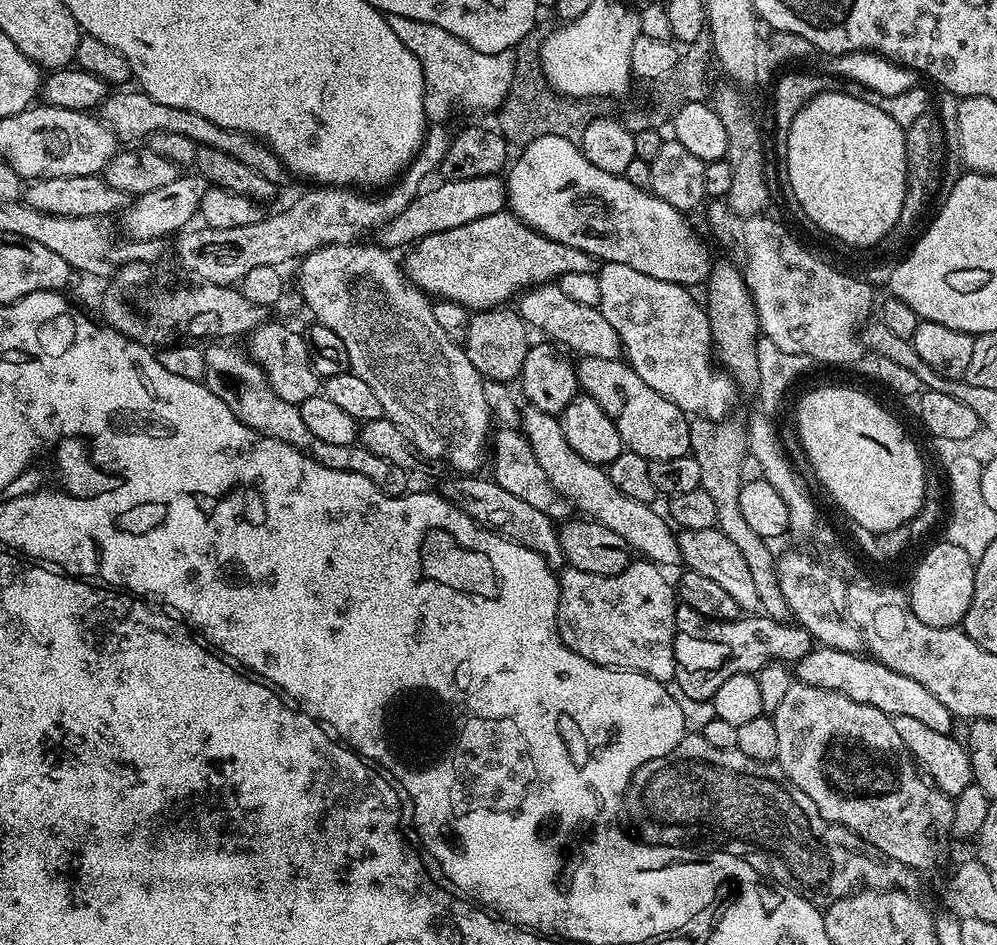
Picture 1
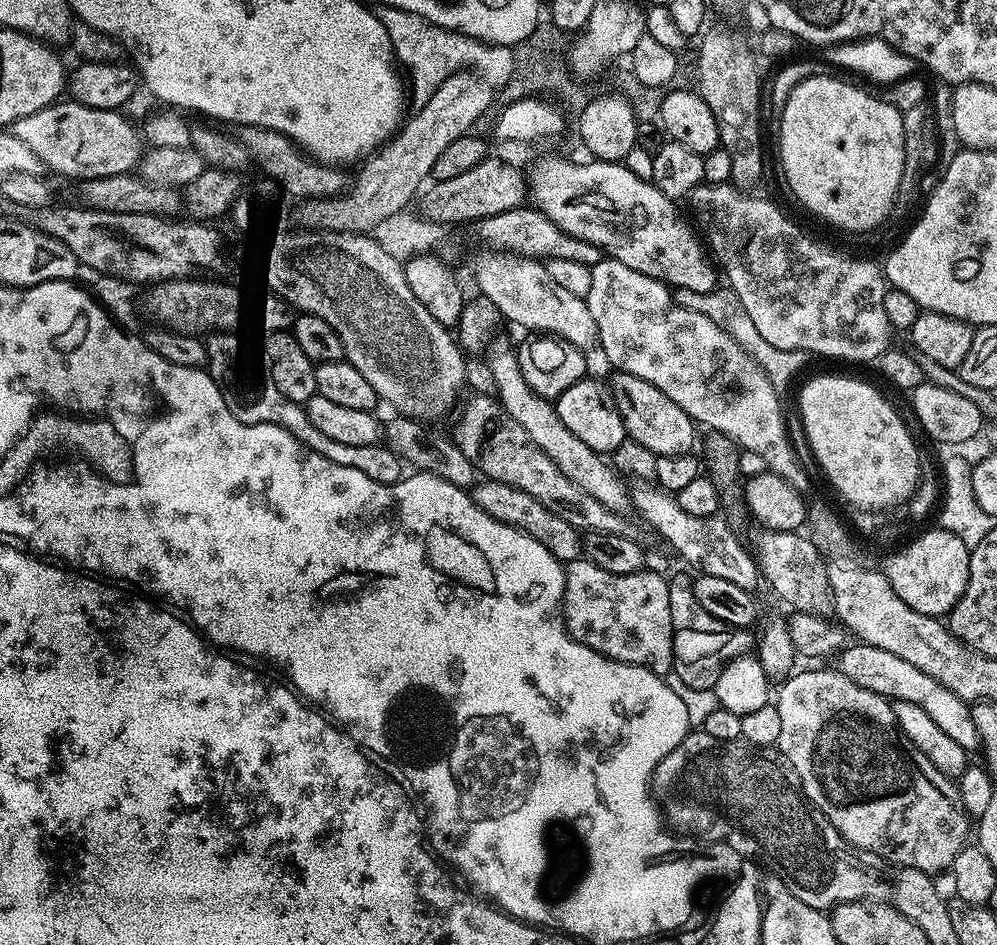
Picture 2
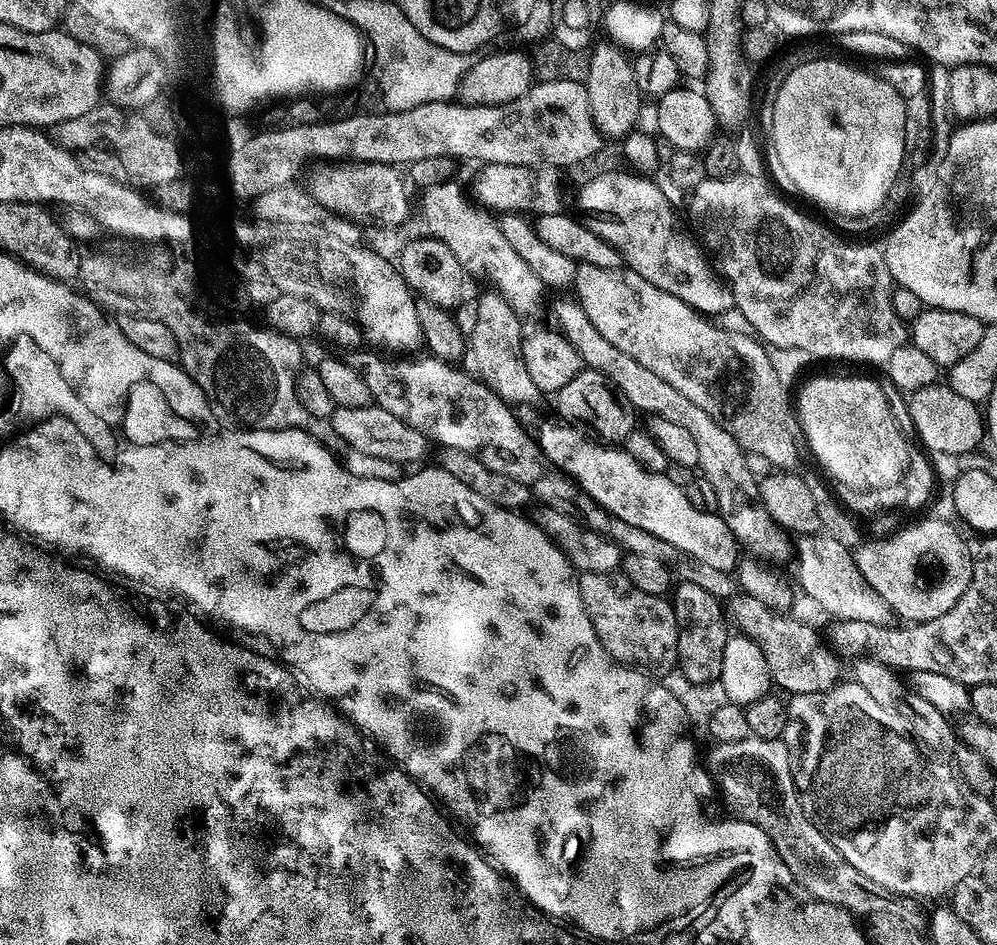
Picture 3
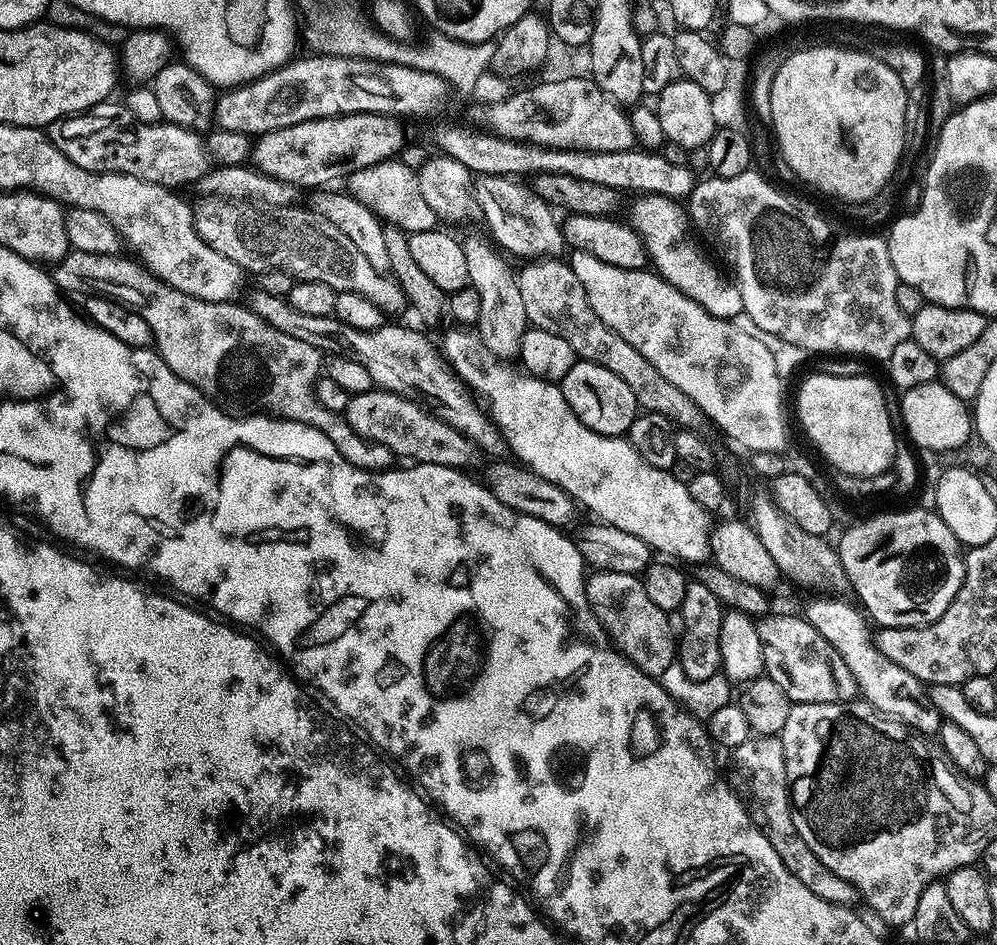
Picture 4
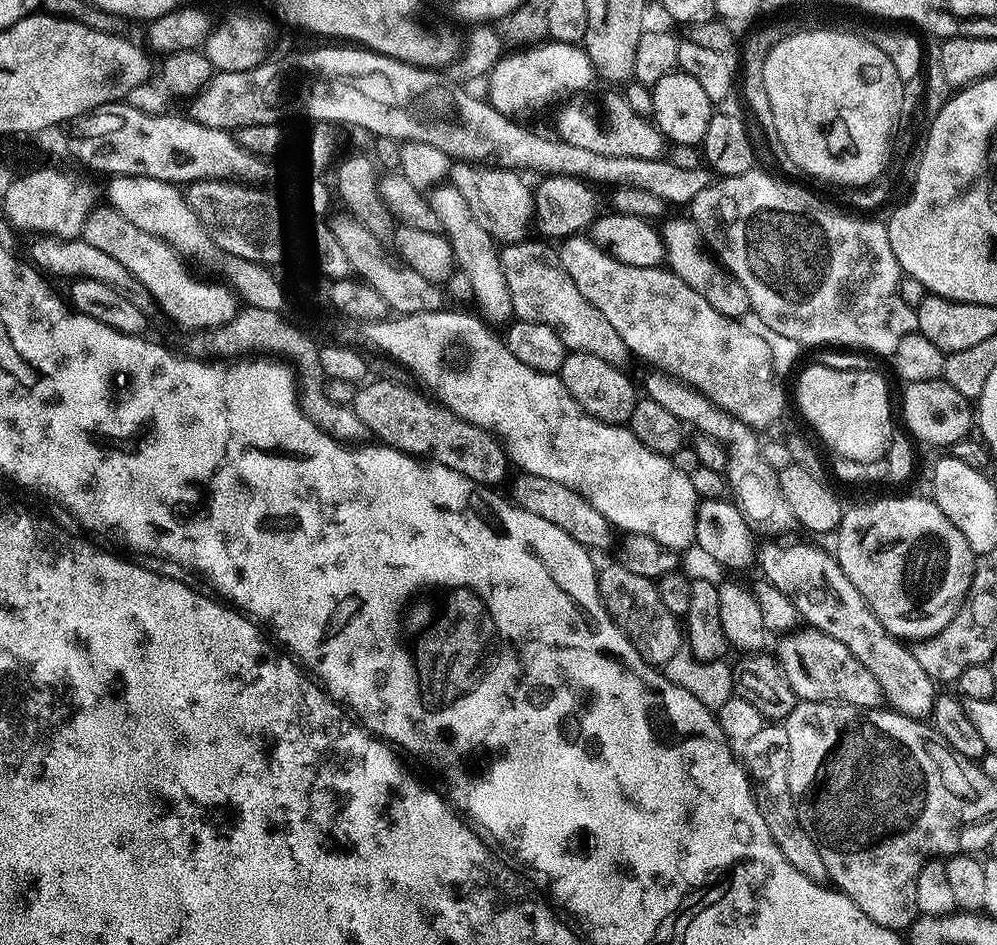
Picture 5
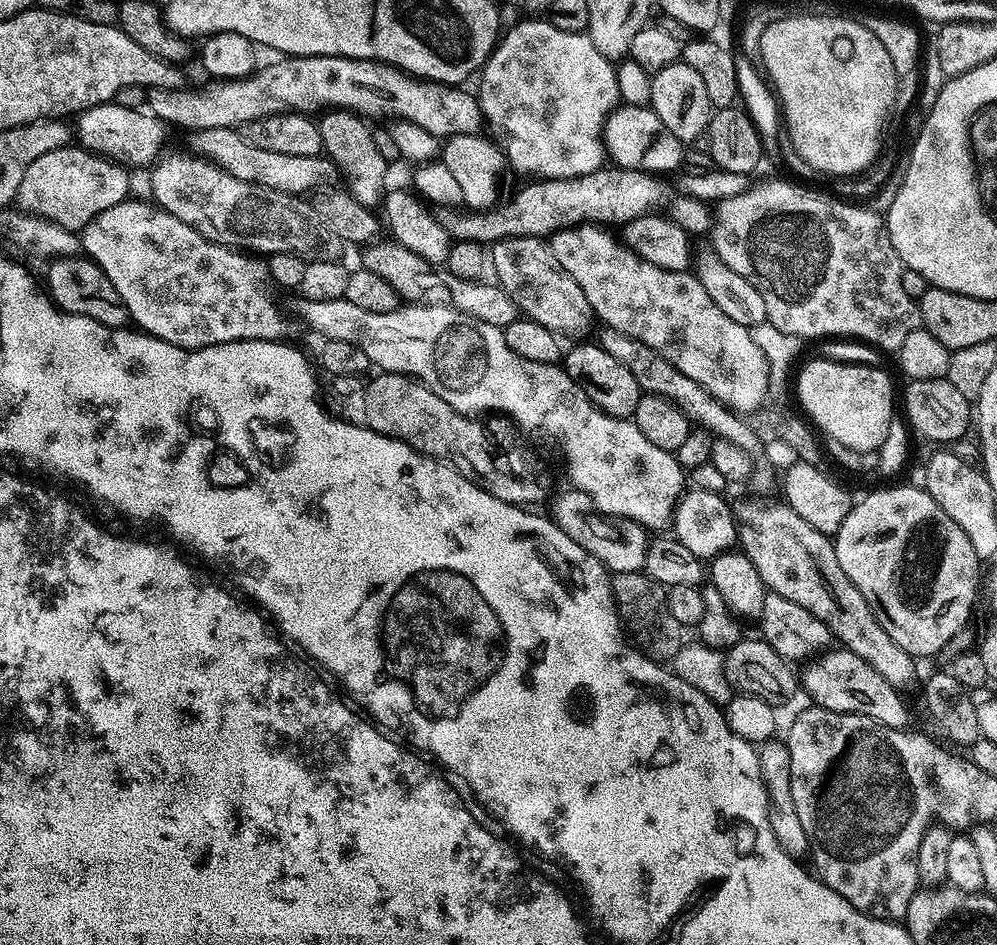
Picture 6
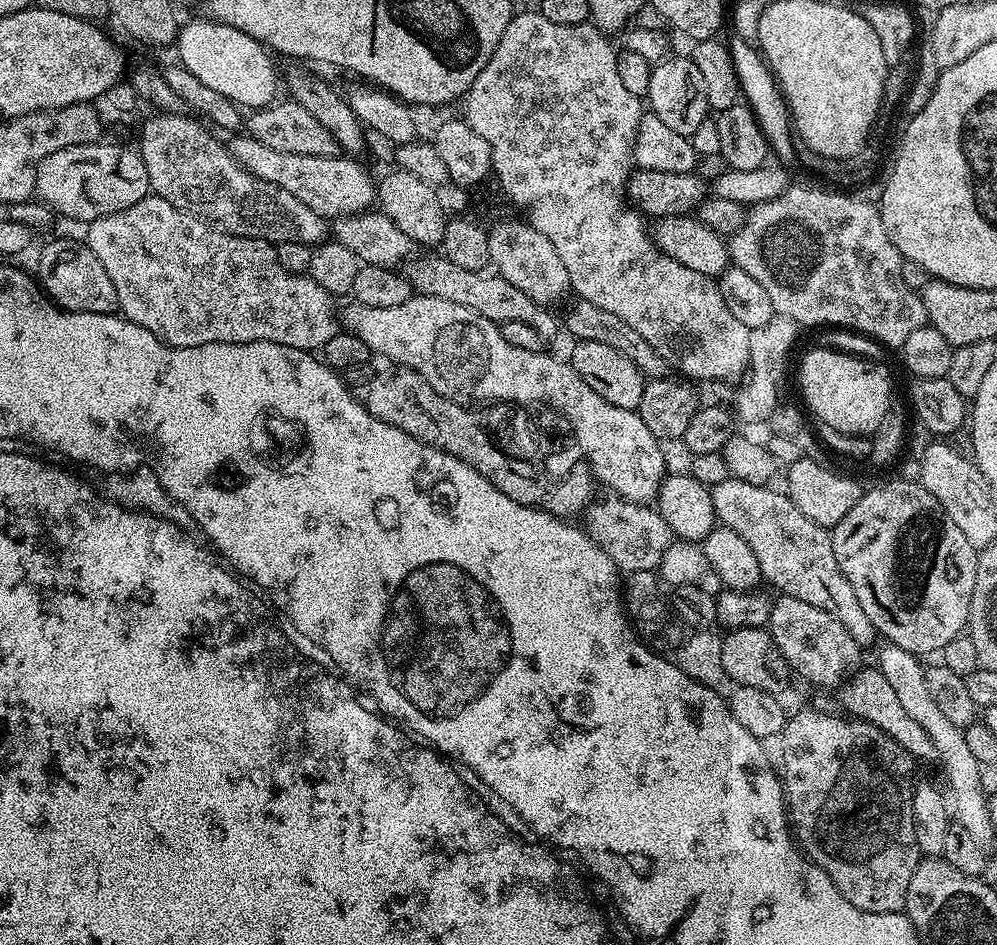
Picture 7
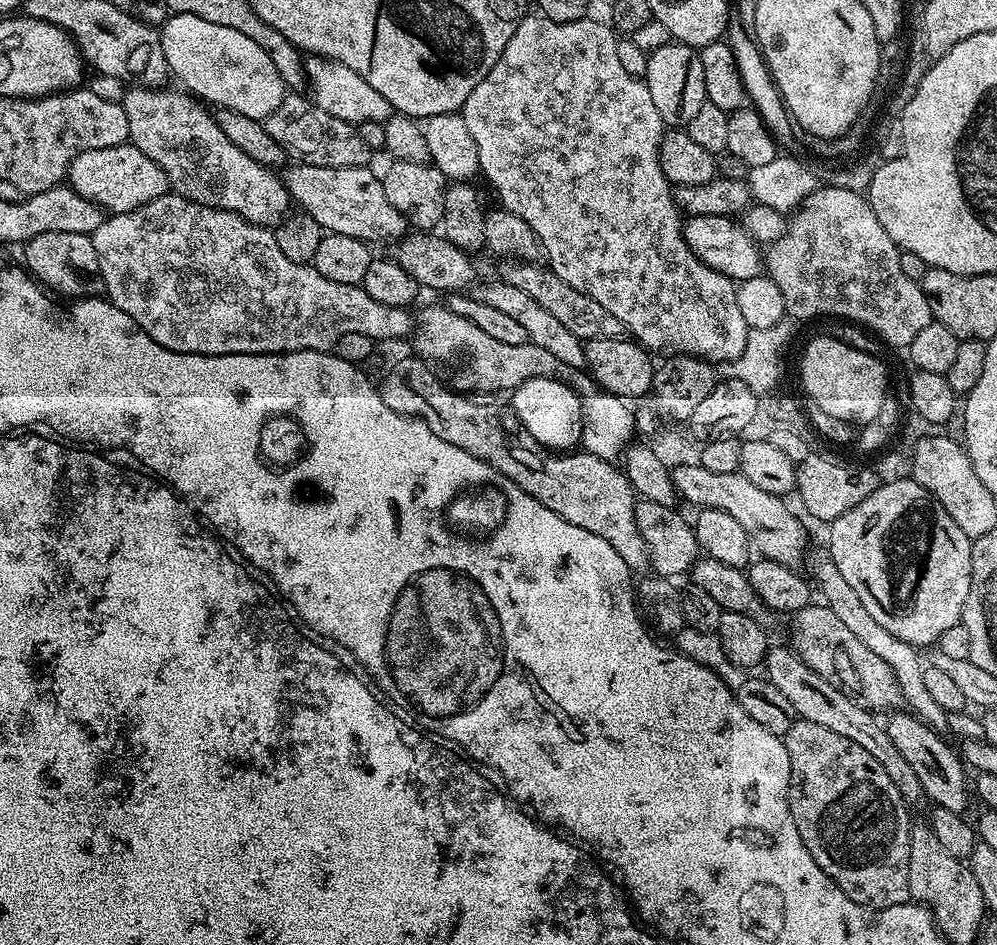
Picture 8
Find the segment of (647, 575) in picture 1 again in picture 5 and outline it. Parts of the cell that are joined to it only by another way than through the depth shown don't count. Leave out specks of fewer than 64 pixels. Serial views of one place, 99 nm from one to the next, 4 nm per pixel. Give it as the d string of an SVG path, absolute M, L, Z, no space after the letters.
M613 562L599 569L596 582L610 618L623 630L647 664L662 666L682 651L681 621L666 610L653 581L642 578L642 574L630 574L623 564Z

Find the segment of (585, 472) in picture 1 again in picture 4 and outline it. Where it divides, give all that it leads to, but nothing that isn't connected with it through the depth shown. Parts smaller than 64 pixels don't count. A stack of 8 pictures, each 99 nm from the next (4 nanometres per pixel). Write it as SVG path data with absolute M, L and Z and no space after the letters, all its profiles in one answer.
M472 236L463 241L469 281L471 287L478 290L478 298L482 298L482 310L478 310L478 322L474 328L486 350L490 350L490 354L494 354L497 361L512 362L520 355L522 334L530 325L526 310L522 307L522 294L516 281L517 273L514 268L512 272L511 266L507 264L509 261L487 239L484 240Z

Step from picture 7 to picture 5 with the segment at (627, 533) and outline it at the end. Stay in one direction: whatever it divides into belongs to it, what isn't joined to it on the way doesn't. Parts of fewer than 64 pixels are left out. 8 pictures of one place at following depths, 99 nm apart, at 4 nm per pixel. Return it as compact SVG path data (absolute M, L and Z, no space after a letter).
M524 472L513 482L510 499L516 507L530 510L530 514L538 514L538 518L546 518L546 522L554 522L554 526L566 530L566 534L570 534L574 542L583 544L589 550L606 548L612 542L612 523L601 512L594 510L594 506L584 495L570 490L570 486L562 486L562 482Z

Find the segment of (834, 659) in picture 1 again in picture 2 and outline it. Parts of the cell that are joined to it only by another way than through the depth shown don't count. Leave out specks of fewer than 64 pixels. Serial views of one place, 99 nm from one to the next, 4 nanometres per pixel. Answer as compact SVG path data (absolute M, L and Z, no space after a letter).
M859 642L851 643L843 652L839 653L838 671L846 674L850 682L870 690L874 694L884 697L891 702L901 700L902 702L914 702L914 706L922 706L926 714L949 736L958 742L966 750L979 749L981 747L978 726L974 726L974 718L969 701L958 698L954 690L948 690L930 674L918 670L918 666L913 666L910 662L905 662L895 654L890 654L890 650L878 650L878 646L861 644Z

